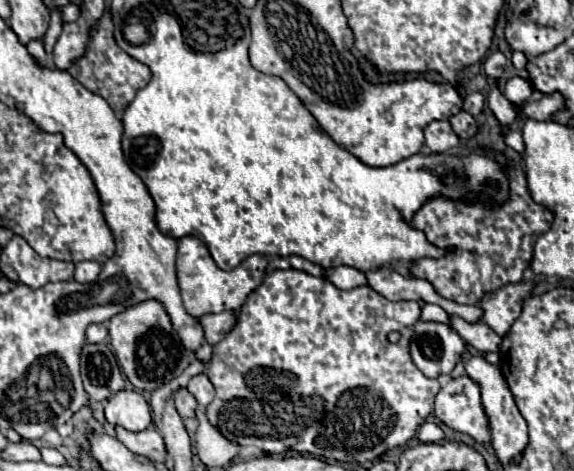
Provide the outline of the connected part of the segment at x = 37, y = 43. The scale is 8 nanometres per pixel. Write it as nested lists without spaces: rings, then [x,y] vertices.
[[[34,39],[26,47],[28,47],[30,55],[34,55],[34,59],[38,59],[38,63],[42,63],[42,67],[48,65],[48,53],[44,51],[44,41],[42,39]]]

